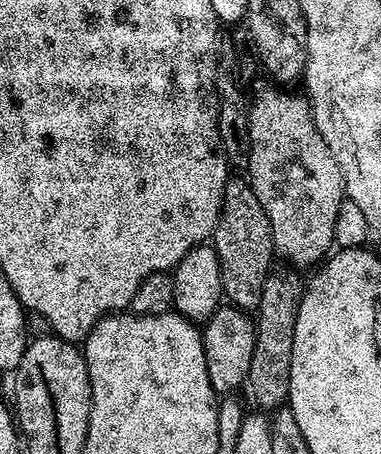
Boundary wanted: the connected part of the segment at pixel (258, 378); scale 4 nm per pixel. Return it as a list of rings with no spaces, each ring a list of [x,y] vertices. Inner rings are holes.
[[[274,271],[266,278],[259,306],[255,309],[255,354],[251,354],[247,389],[261,410],[276,410],[289,399],[291,346],[295,342],[295,318],[301,305],[303,280],[297,277],[300,275],[296,271],[285,271],[289,272]]]

